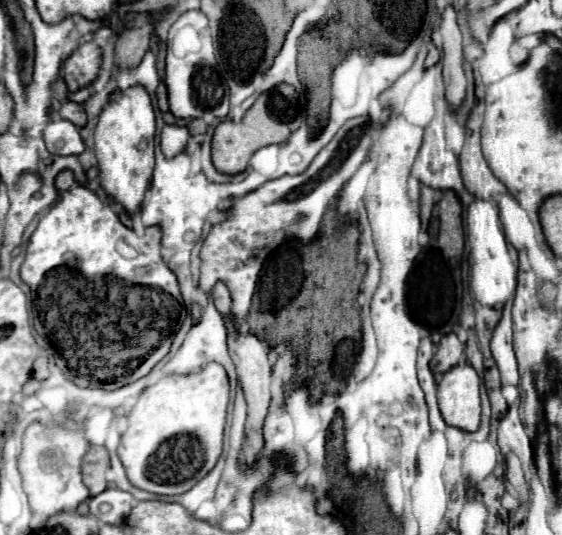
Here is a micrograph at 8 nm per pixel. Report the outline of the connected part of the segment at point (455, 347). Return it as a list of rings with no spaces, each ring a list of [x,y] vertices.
[[[448,333],[442,337],[436,355],[432,357],[432,371],[434,373],[446,373],[446,369],[458,365],[464,357],[464,345],[458,341],[458,337],[454,333]]]

